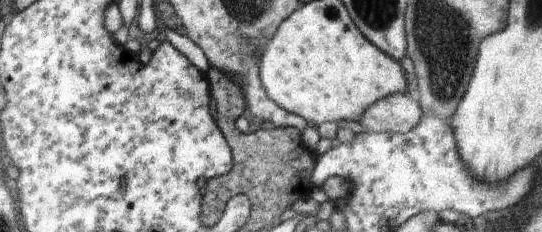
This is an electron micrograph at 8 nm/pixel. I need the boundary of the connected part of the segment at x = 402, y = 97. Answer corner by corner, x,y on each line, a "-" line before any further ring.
408,92
394,94
375,102
373,106
369,106
361,112
361,116
357,118
359,130
355,130
353,126
348,127
351,128
353,134
355,134
354,132
407,134
421,122
422,115
421,106
417,101
411,100

